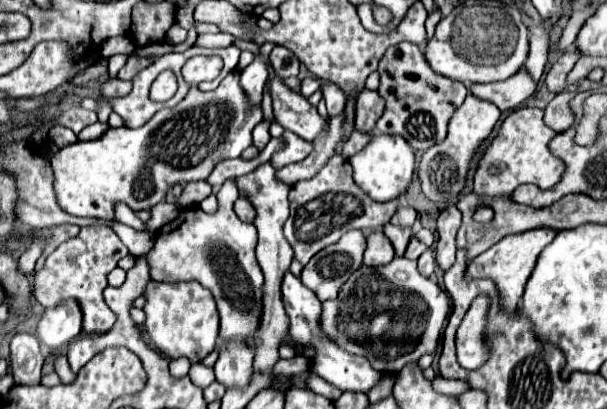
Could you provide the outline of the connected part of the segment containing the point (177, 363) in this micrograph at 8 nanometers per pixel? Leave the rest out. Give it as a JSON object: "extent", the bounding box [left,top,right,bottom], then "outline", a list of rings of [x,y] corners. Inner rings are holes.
{"extent":[170,357,190,379],"outline":[[[180,357],[180,359],[172,359],[170,361],[170,373],[172,377],[176,379],[182,379],[188,375],[188,369],[190,369],[190,361],[186,357]]]}

